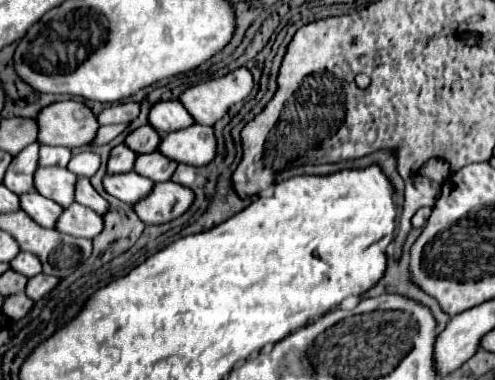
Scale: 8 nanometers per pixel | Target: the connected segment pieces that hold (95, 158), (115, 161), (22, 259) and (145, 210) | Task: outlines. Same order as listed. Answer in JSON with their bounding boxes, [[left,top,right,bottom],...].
[[67,152,101,178],[107,144,137,174],[11,252,43,278],[135,182,195,224]]

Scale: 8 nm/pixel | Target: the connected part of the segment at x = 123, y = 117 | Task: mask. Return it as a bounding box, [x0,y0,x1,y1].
[97,102,139,124]

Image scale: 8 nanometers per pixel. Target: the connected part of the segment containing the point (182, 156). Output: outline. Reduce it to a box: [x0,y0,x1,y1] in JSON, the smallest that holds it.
[159,124,217,166]

